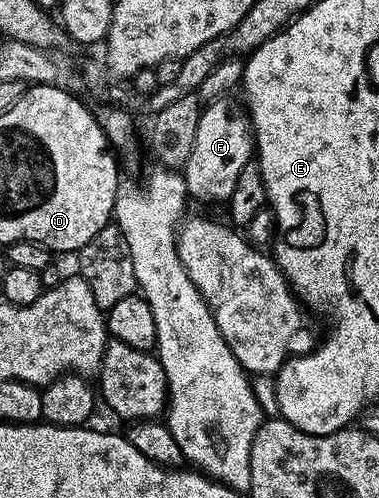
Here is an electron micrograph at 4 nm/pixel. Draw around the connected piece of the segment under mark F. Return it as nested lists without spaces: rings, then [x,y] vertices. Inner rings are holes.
[[[217,98],[200,110],[197,137],[193,140],[193,153],[189,153],[189,161],[181,169],[187,194],[192,200],[226,204],[233,193],[241,169],[245,169],[245,165],[252,162],[251,120],[245,114],[244,104],[238,98],[231,98]]]

